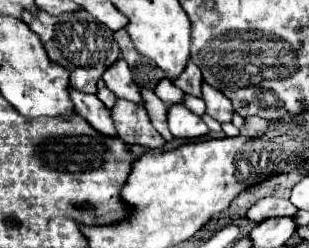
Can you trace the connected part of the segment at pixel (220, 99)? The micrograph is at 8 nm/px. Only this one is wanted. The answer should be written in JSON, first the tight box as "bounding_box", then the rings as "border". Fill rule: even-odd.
{"bounding_box":[202,84,234,124],"border":[[[204,84],[202,86],[202,98],[206,102],[206,114],[210,114],[214,120],[218,120],[220,124],[224,122],[232,122],[232,114],[234,108],[230,106],[230,100],[216,88]]]}

